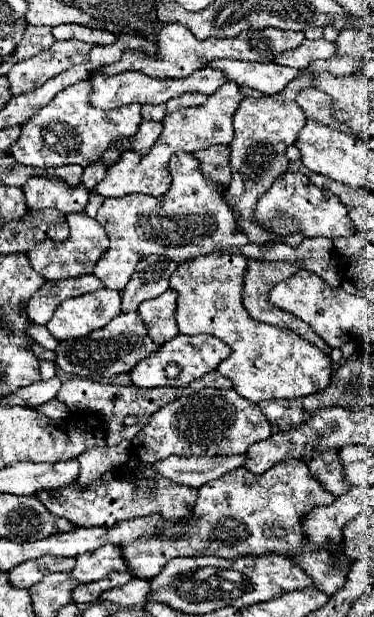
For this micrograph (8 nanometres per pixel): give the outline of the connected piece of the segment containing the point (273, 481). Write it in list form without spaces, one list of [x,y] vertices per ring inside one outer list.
[[[284,461],[274,465],[262,475],[252,475],[244,467],[222,475],[198,489],[198,499],[192,515],[186,519],[186,529],[178,537],[138,537],[130,545],[120,547],[122,559],[132,569],[136,577],[152,579],[172,557],[200,557],[214,555],[224,559],[236,559],[246,553],[286,553],[294,555],[296,565],[300,565],[326,595],[336,593],[346,575],[332,567],[332,555],[328,551],[306,553],[304,533],[300,519],[316,505],[330,505],[334,495],[330,495],[318,481],[310,475],[308,465],[302,461]]]

